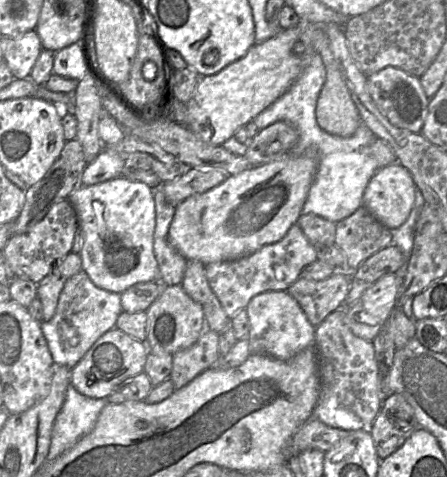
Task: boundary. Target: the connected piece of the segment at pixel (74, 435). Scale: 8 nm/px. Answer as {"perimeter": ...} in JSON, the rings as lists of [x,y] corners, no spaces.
{"perimeter":[[[70,385],[54,424],[47,461],[56,459],[89,434],[107,404],[107,398],[87,397]]]}

